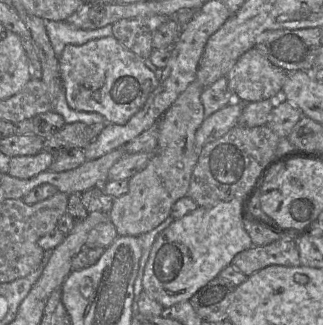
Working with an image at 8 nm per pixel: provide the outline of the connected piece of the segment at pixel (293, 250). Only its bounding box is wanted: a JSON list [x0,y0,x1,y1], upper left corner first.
[231,238,301,277]

